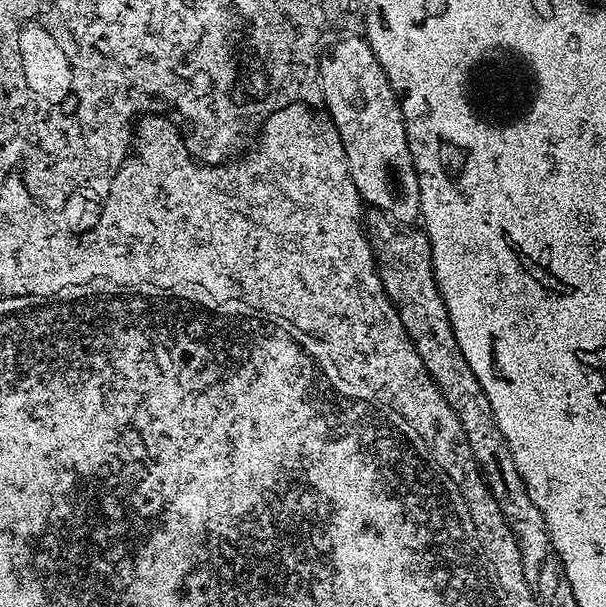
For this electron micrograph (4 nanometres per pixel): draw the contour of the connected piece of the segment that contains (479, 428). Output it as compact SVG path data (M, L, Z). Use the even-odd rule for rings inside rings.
M373 212L370 218L368 215L367 233L369 243L373 246L373 257L377 260L381 283L401 313L403 328L415 344L427 372L435 380L439 392L443 392L447 404L451 404L455 416L459 416L459 424L463 424L463 432L471 444L477 467L485 477L485 486L491 496L495 496L495 504L499 504L499 512L503 512L519 544L519 556L523 560L527 584L536 587L553 554L543 512L535 508L535 500L531 500L523 476L519 476L519 468L515 468L511 448L507 448L507 440L503 432L499 432L487 392L483 392L479 380L475 380L475 372L471 372L471 364L467 364L463 352L459 352L459 340L455 340L445 301L433 275L429 238L420 229L410 234L404 234L400 229L404 230L396 221L380 212Z

